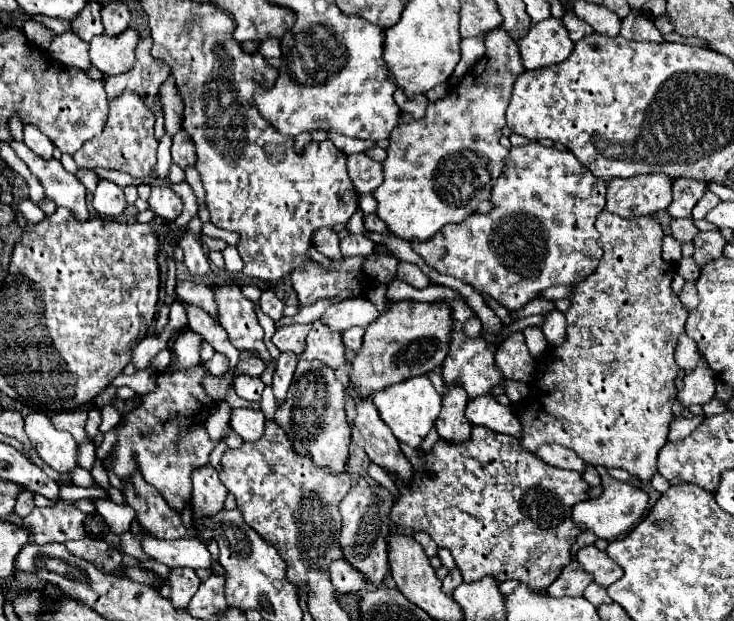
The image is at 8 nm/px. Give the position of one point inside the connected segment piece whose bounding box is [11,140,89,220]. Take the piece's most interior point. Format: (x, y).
(64, 189)

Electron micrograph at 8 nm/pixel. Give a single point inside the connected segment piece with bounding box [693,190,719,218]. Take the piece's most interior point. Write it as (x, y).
(708, 202)

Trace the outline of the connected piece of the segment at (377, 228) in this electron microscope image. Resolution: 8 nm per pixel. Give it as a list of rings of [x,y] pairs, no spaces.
[[[373,212],[373,214],[367,214],[367,216],[363,218],[363,224],[365,224],[365,230],[369,230],[369,232],[379,232],[379,234],[387,232],[383,220],[379,220],[379,216],[377,216],[375,212]]]

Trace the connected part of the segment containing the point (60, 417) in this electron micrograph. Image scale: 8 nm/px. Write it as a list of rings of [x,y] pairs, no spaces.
[[[75,408],[75,410],[69,410],[69,412],[57,412],[53,418],[51,418],[53,426],[57,430],[67,430],[77,444],[81,444],[85,440],[85,422],[87,422],[87,412],[81,410],[81,408]]]

